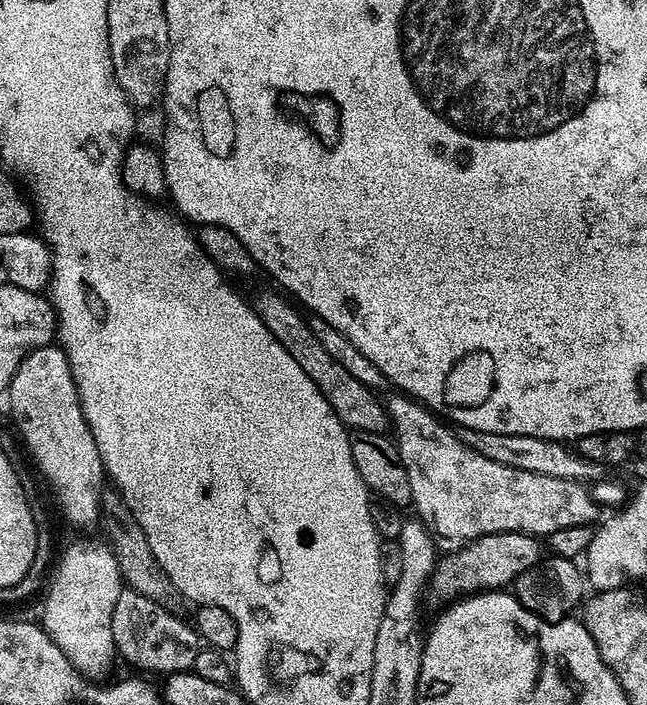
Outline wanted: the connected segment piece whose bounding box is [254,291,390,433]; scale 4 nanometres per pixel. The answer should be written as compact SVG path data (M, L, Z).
M264 292L257 300L254 300L256 313L264 319L264 324L270 330L270 334L274 334L274 338L278 338L278 342L282 342L282 346L286 346L286 350L294 354L298 366L302 366L302 370L310 374L310 382L314 382L314 386L322 390L322 398L330 402L334 414L338 414L345 428L358 432L387 433L390 421L385 405L376 397L379 395L362 382L358 382L358 378L354 378L354 374L350 374L350 370L346 370L342 362L330 358L330 354L326 354L326 346L318 342L305 313L287 295L276 292Z

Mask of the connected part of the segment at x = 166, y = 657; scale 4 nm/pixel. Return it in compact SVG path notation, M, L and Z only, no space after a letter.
M125 587L118 594L118 602L114 606L112 629L116 651L124 656L136 668L141 668L141 673L186 672L194 666L194 658L200 652L202 641L196 635L196 629L191 623L183 620L183 615L166 610L158 606L150 598L138 594L133 588Z

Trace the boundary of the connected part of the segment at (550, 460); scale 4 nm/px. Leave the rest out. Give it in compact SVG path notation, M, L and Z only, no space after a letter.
M460 428L460 441L477 450L484 458L493 459L502 465L514 466L518 470L527 470L531 473L540 473L548 477L561 477L563 480L577 482L595 482L603 477L603 467L581 456L577 451L568 450L561 441L533 438L529 435L495 434L490 431Z

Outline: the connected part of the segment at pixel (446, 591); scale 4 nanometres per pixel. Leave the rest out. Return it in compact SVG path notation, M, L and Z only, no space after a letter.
M521 532L486 534L449 552L452 553L445 560L443 557L437 563L430 583L431 594L433 592L434 595L441 596L444 602L452 602L477 592L507 589L524 571L541 563L546 556L541 537Z

